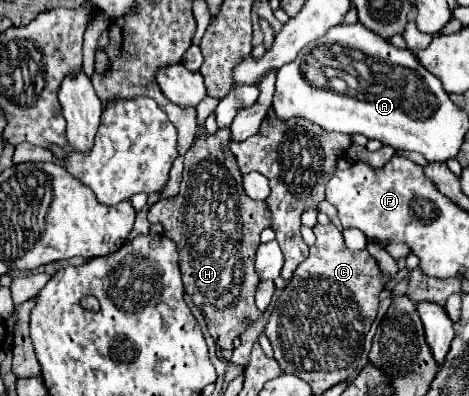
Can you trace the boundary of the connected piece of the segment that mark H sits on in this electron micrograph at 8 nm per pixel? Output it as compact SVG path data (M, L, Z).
M222 128L210 136L204 132L184 156L184 178L178 196L160 200L148 210L148 220L162 224L162 236L176 244L184 290L202 310L208 332L218 348L232 348L232 340L262 314L254 304L254 294L260 282L254 270L254 252L260 244L260 232L268 228L268 208L264 208L264 200L252 200L242 190L242 174L236 168L236 160L228 148L228 138L228 128Z

